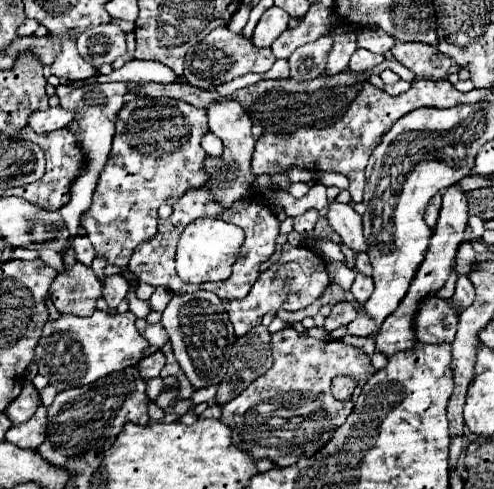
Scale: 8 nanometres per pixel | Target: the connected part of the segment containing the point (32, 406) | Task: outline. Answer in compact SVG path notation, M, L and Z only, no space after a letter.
M28 383L18 395L18 399L12 401L4 413L8 415L8 419L12 419L12 423L24 423L34 415L38 403L40 403L40 395L32 387L32 383Z

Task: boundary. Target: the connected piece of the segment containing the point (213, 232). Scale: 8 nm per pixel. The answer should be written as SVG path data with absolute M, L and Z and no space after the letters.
M196 219L190 223L178 243L176 271L186 283L204 283L228 279L232 266L238 258L238 250L244 242L244 231L231 223L216 219Z

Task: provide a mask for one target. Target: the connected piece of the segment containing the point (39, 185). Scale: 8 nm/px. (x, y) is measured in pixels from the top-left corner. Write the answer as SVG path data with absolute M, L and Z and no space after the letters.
M26 129L22 133L18 133L20 139L30 139L34 143L38 143L42 147L42 151L46 153L46 173L40 181L36 181L34 185L26 185L26 187L12 187L8 191L4 191L4 195L16 195L16 197L24 197L26 201L30 201L36 207L42 207L46 211L58 211L64 203L68 203L70 199L70 183L72 179L78 175L80 171L80 161L82 161L82 151L76 147L78 139L76 135L72 135L68 129L58 129L52 133L34 133L32 129Z

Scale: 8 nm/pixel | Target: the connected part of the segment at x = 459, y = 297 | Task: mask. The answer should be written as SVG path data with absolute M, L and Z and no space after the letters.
M460 275L456 281L456 293L454 293L454 301L466 309L468 305L472 305L474 301L474 285L466 275Z

